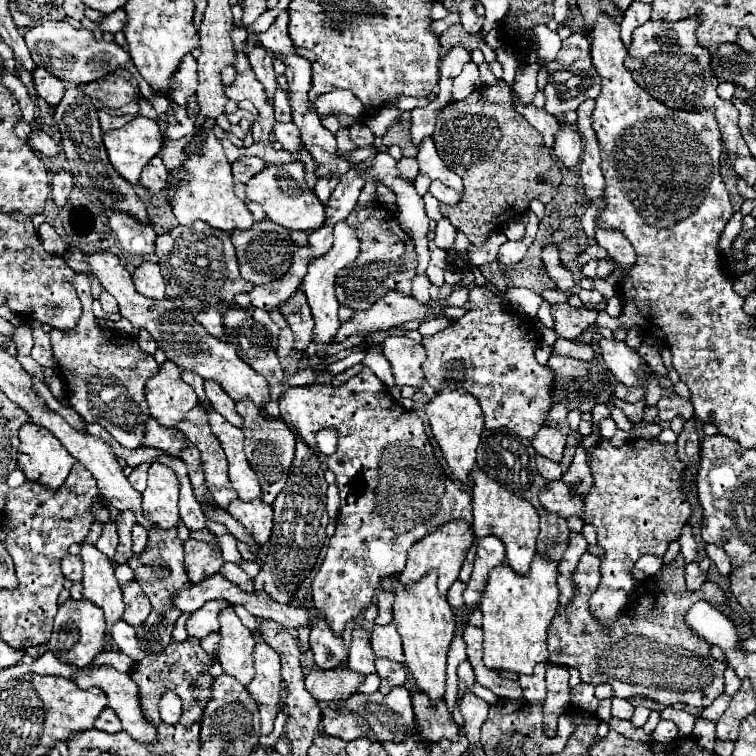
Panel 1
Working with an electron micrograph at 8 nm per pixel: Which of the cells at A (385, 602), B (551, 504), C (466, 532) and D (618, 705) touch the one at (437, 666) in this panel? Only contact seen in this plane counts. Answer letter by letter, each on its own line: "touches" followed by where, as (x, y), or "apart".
A: touches (393, 604)
B: apart
C: touches (424, 577)
D: apart

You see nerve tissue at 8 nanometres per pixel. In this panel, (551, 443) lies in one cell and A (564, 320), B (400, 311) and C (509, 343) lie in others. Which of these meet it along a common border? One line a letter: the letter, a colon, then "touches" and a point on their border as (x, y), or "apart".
A: apart
B: apart
C: touches (537, 431)

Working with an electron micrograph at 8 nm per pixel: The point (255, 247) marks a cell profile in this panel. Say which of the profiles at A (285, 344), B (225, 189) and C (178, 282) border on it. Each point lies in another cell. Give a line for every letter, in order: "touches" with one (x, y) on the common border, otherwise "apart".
A: apart
B: touches (243, 229)
C: touches (237, 262)

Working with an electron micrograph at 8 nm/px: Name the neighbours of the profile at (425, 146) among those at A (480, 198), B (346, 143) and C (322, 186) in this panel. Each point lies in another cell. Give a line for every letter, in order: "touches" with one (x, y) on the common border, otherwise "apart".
A: touches (446, 165)
B: apart
C: apart

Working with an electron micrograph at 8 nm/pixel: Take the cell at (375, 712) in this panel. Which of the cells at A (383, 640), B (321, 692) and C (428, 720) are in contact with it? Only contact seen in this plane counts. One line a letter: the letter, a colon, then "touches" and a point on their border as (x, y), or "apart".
A: apart
B: touches (348, 697)
C: touches (415, 718)

